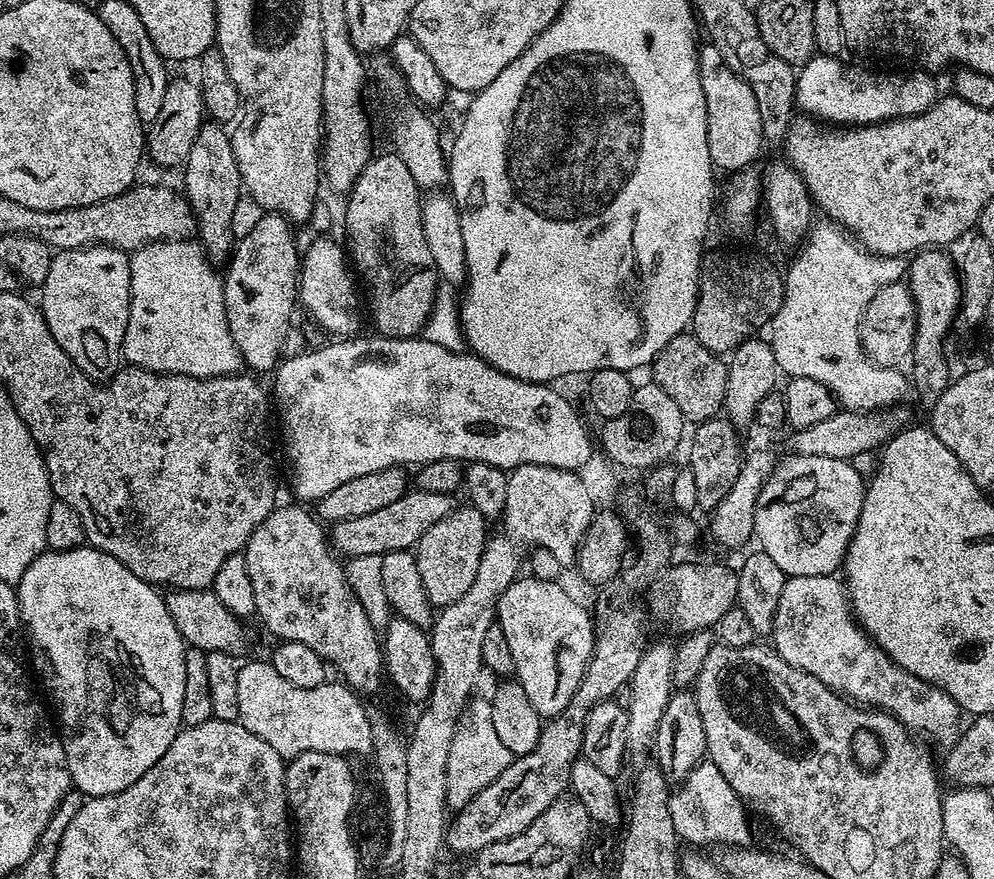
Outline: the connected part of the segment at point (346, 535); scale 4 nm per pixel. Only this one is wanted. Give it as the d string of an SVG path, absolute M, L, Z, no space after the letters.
M419 490L405 492L398 502L390 502L390 506L382 506L382 510L374 510L374 514L362 514L362 518L338 520L330 528L330 544L341 557L383 556L386 552L411 549L420 543L422 534L434 526L434 522L442 522L452 513L454 500L446 493L428 493Z

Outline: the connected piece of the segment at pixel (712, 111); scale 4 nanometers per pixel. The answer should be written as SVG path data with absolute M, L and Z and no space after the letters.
M708 42L699 49L700 77L702 94L706 94L706 126L708 127L708 145L713 169L731 174L747 169L760 147L766 144L762 130L762 114L758 114L758 102L754 90L722 58L722 54Z

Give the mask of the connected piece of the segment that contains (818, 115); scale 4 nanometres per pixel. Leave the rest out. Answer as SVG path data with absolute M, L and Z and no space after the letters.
M813 55L796 77L796 102L799 111L832 126L878 124L898 116L917 116L938 99L936 84L924 70L916 72L867 72L851 68L835 56Z

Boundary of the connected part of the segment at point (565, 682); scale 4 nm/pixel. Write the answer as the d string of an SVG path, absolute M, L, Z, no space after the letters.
M528 574L526 578L517 578L496 601L495 619L500 625L502 634L506 634L506 642L510 642L510 654L514 654L514 676L526 690L526 698L530 698L530 706L542 718L557 716L564 709L566 702L574 698L574 690L582 682L582 674L592 656L592 646L596 643L594 620L588 612L563 588L556 580L537 580Z

